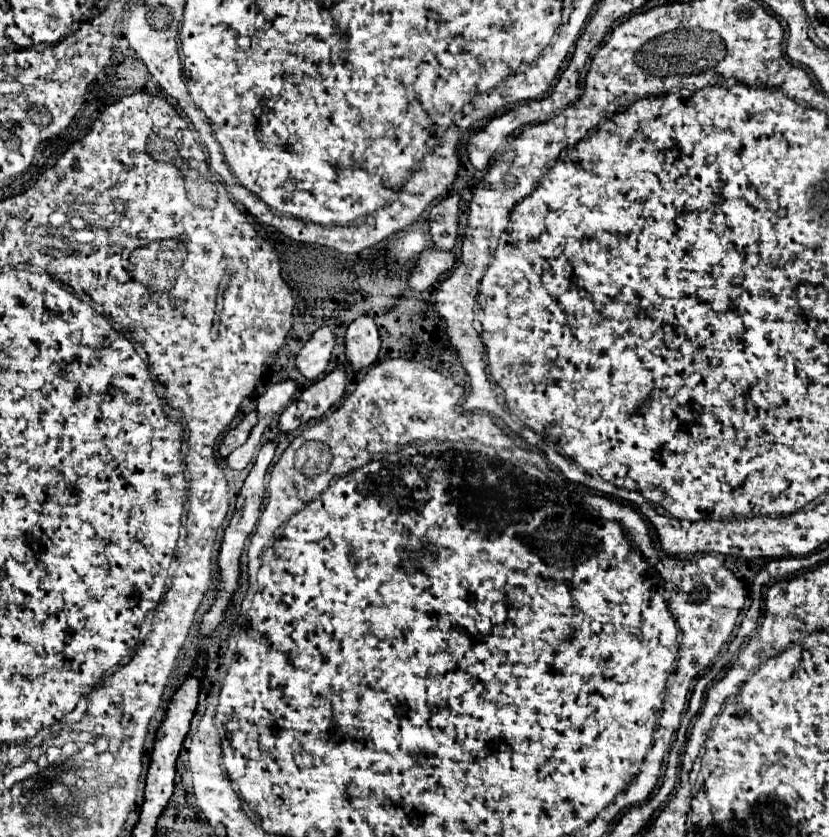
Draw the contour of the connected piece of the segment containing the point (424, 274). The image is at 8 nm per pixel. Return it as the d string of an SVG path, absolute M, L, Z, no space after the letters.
M437 248L423 252L417 266L409 274L409 288L415 292L431 288L443 274L447 274L453 268L453 262L453 252L439 252Z

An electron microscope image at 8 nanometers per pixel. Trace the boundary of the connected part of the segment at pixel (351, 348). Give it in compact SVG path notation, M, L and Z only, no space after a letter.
M361 316L353 320L345 334L345 358L347 364L359 372L371 366L379 354L379 332L375 322L369 316Z

